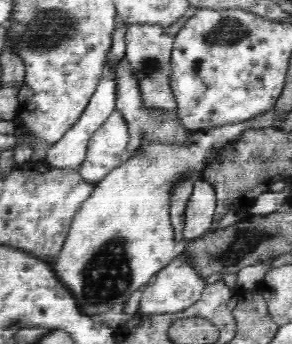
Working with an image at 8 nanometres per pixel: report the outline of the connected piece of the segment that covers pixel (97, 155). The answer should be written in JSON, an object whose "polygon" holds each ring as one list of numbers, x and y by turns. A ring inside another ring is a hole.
{"polygon":[[116,109,93,133,79,170,87,183,99,183,113,168,119,167,126,148,132,145,128,128,125,116]]}

